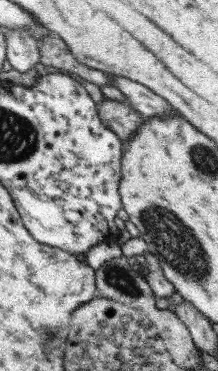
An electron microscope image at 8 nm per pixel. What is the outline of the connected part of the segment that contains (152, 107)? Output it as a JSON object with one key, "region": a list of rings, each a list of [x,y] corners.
{"region":[[[112,75],[107,76],[111,79],[111,84],[125,96],[127,105],[142,117],[175,114],[175,110],[161,96],[151,92],[151,89],[133,80],[113,77]]]}

